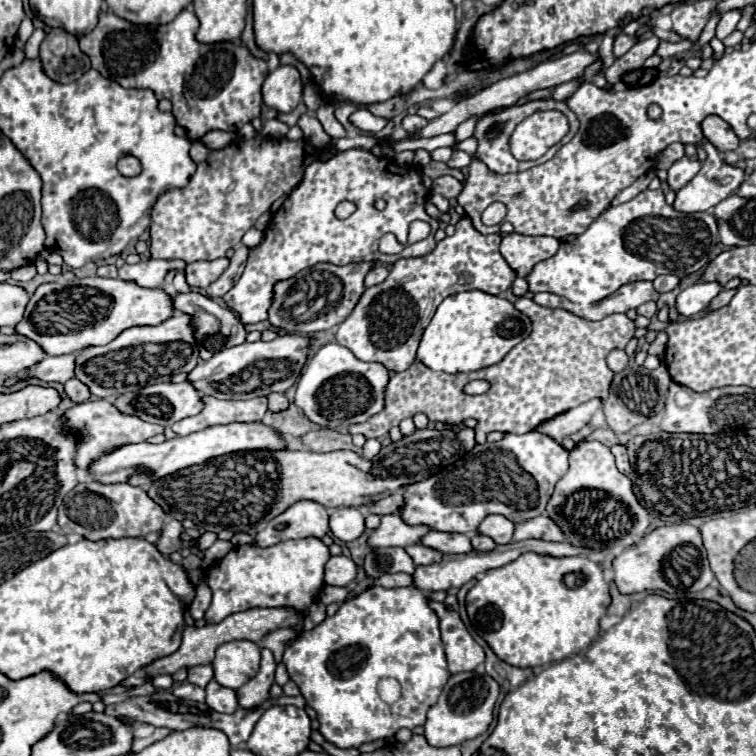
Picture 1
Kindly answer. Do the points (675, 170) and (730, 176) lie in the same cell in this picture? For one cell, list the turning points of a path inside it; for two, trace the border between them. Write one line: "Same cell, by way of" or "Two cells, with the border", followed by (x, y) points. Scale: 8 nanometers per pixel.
Two cells, with the border (677, 192), (687, 186), (697, 175), (697, 172), (701, 169), (702, 160)

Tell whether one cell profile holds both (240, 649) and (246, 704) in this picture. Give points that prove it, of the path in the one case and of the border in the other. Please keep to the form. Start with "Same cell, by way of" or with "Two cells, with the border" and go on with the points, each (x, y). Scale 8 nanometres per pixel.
Two cells, with the border (236, 691), (242, 688), (243, 684), (246, 684), (259, 672), (261, 661), (260, 648)

